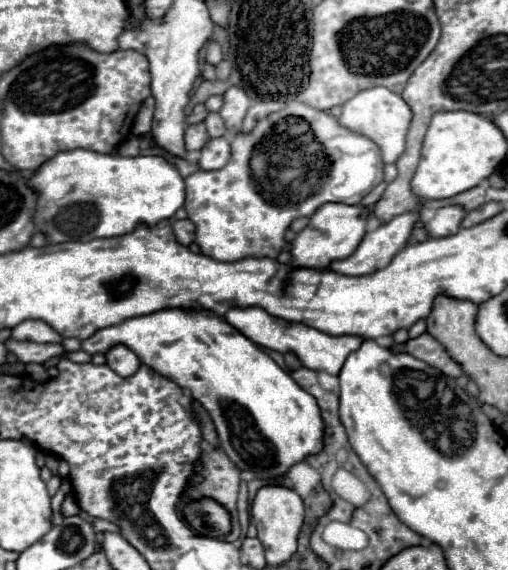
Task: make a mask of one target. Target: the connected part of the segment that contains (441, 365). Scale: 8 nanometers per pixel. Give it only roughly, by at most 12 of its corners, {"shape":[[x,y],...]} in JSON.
{"shape":[[429,334],[397,346],[451,378],[461,376],[445,348]]}

